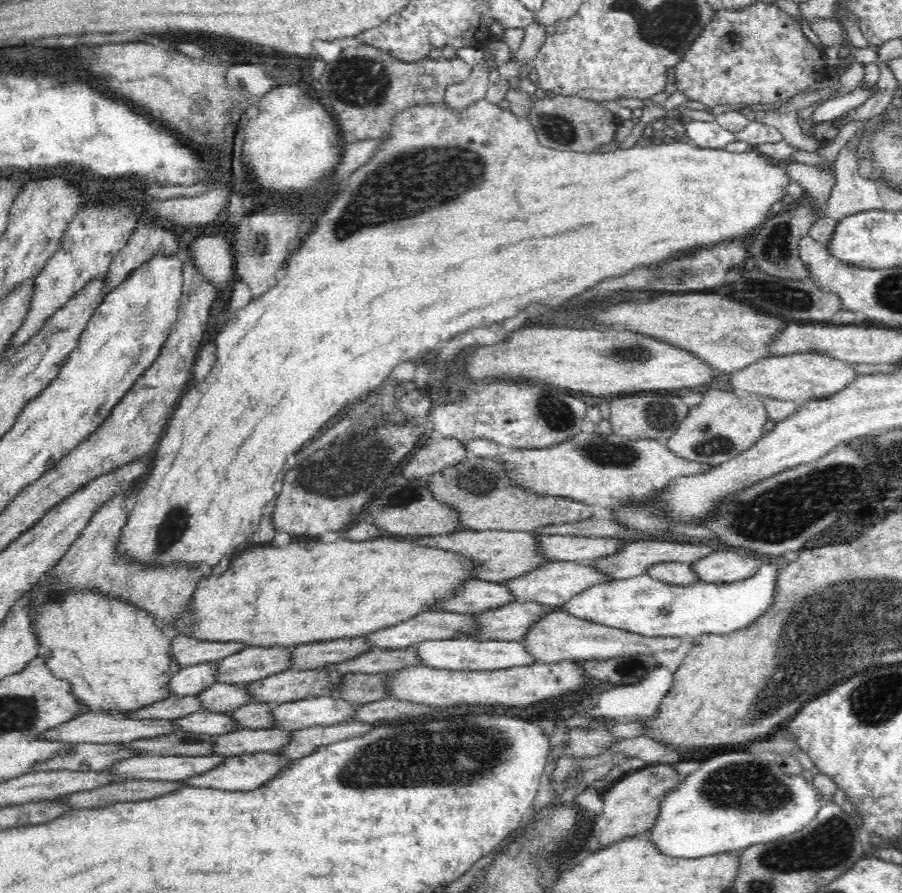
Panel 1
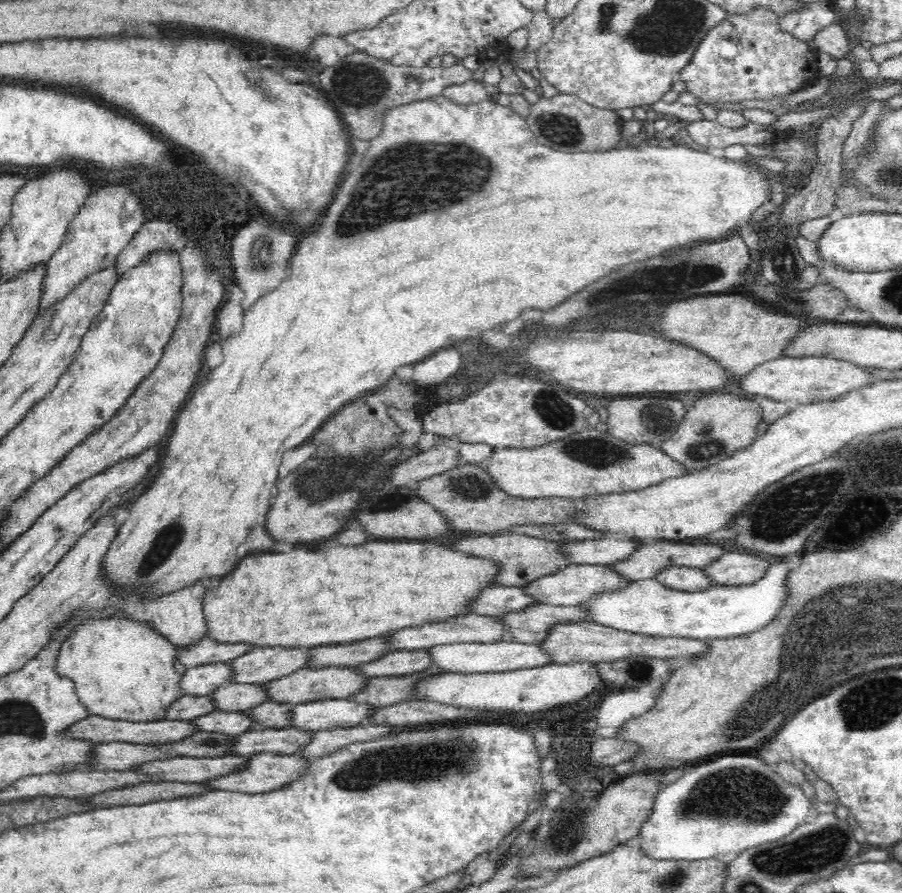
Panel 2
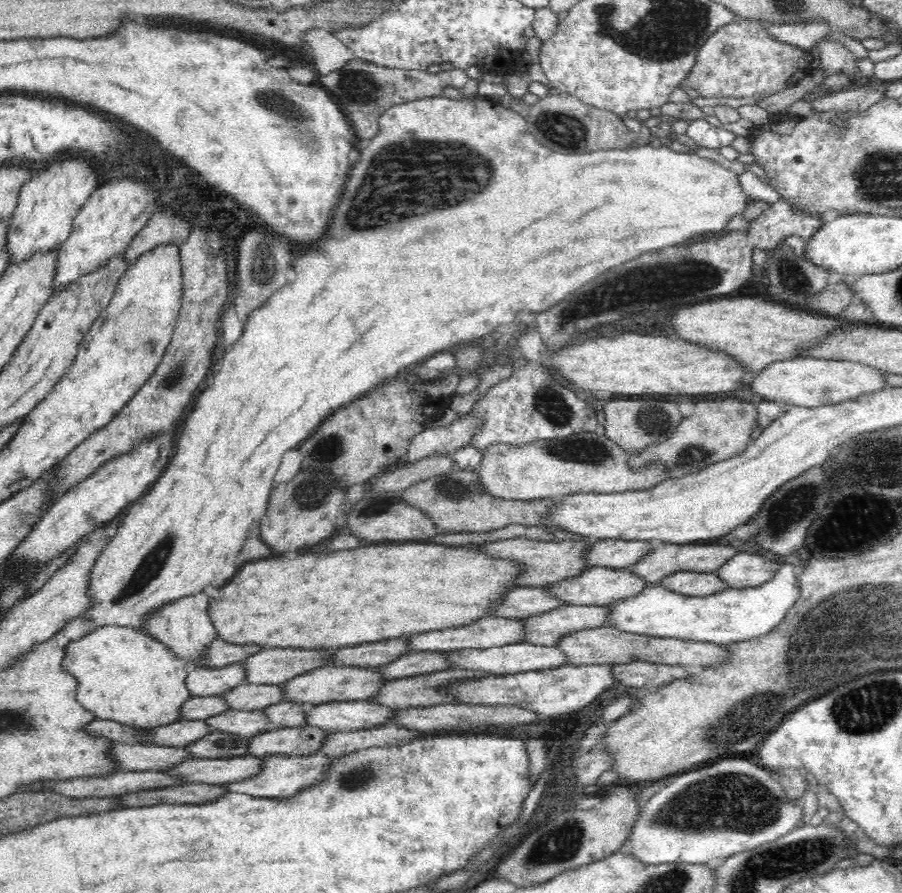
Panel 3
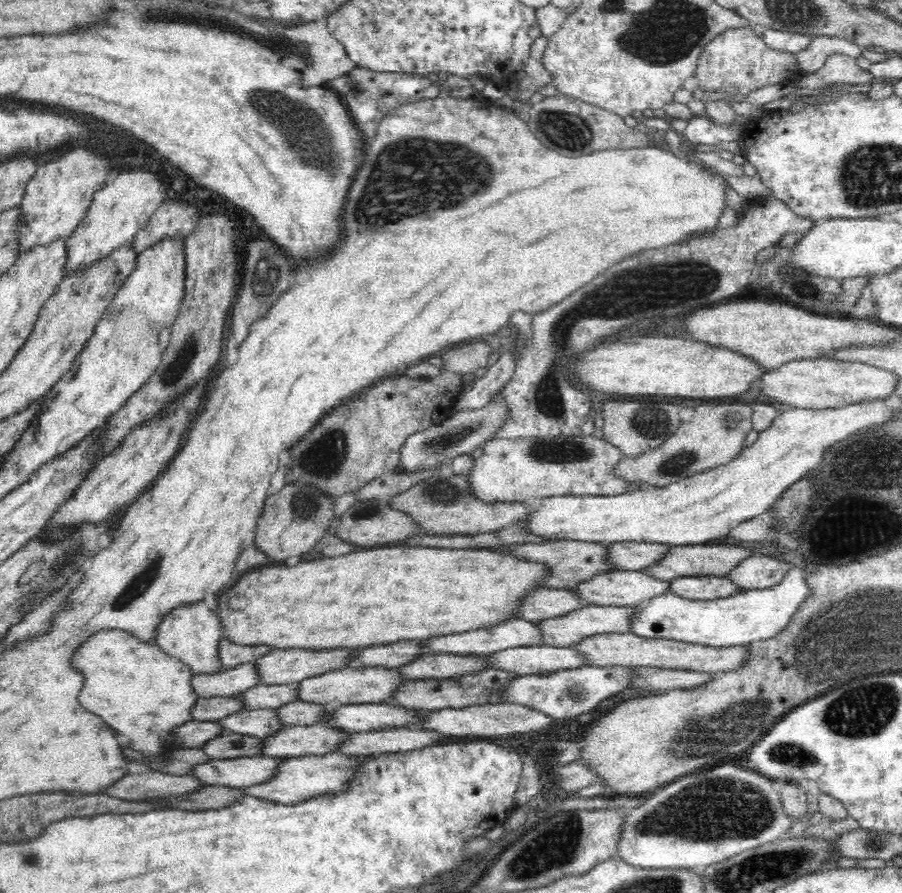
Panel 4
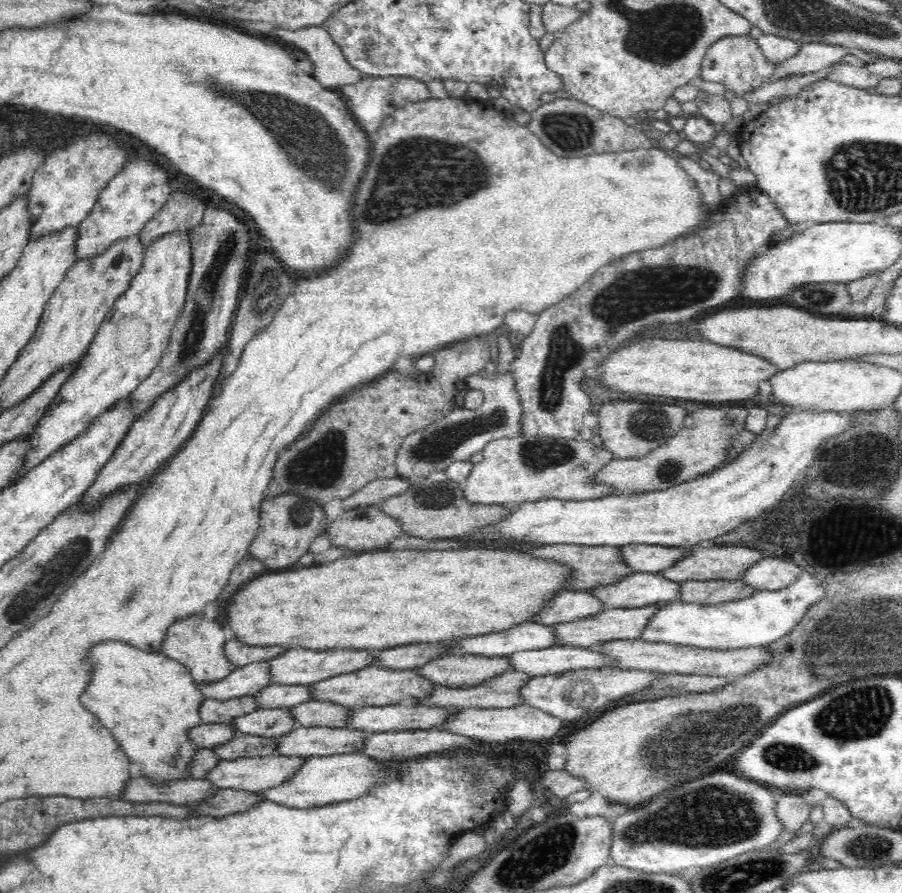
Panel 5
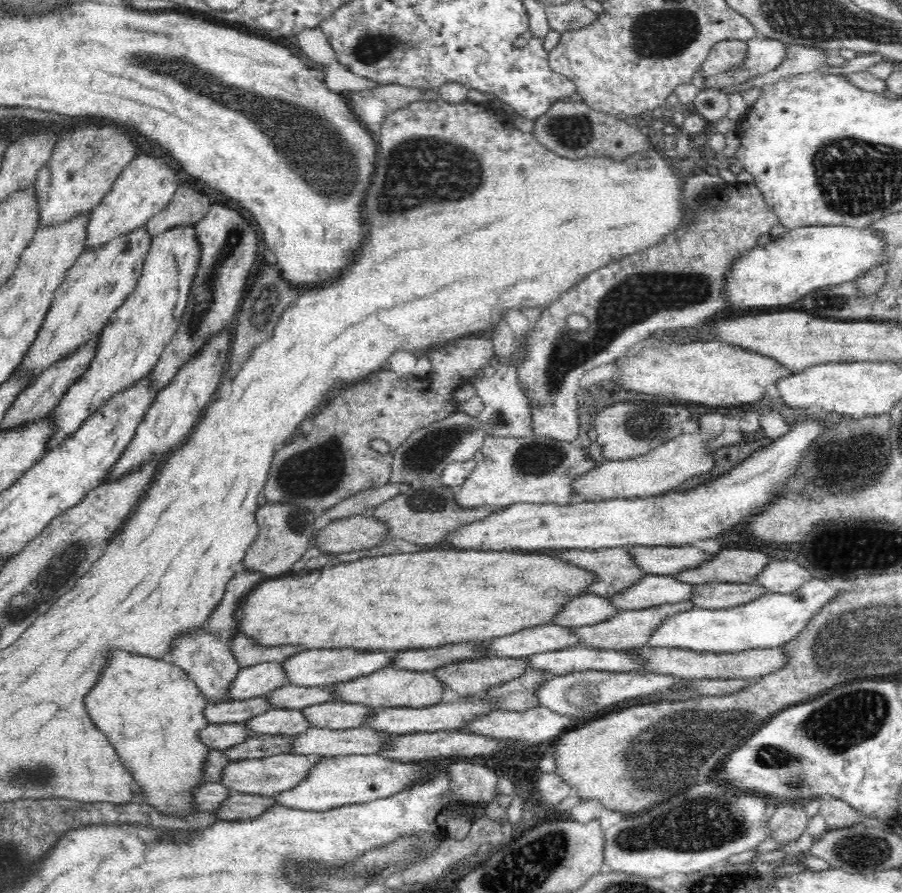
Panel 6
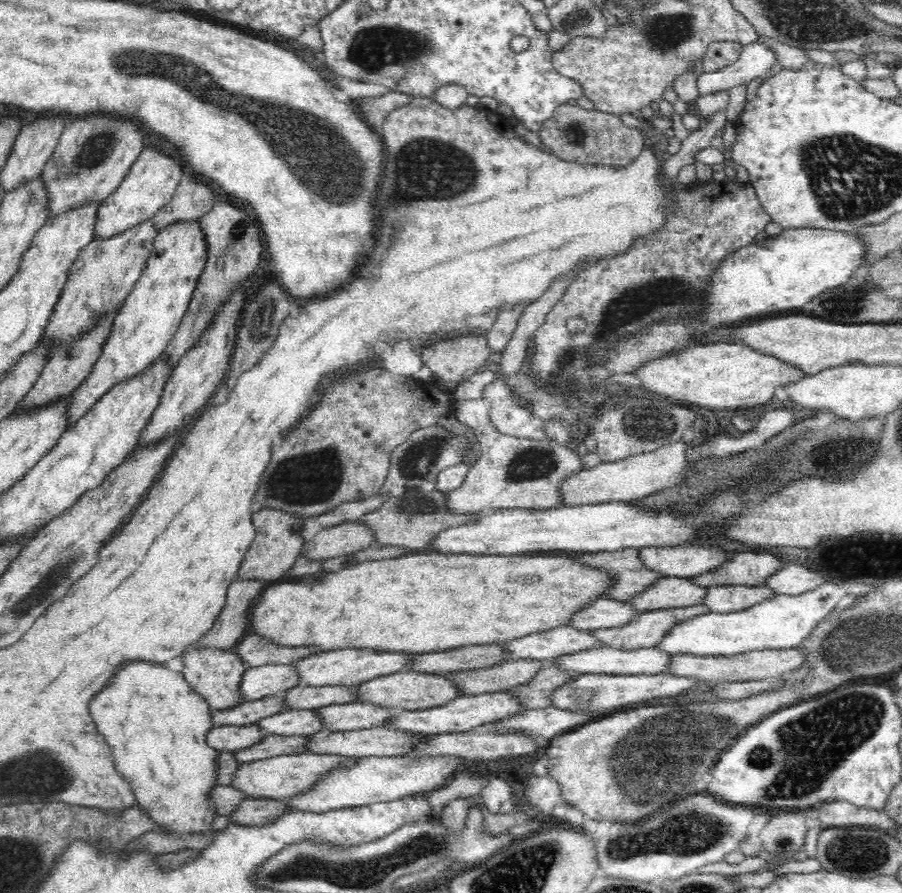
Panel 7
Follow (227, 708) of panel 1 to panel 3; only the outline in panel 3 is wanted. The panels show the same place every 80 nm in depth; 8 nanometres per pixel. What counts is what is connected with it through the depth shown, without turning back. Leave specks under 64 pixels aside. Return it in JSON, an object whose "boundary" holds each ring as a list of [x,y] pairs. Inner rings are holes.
{"boundary":[[[244,683],[221,694],[232,710],[265,709],[283,700],[281,685]]]}

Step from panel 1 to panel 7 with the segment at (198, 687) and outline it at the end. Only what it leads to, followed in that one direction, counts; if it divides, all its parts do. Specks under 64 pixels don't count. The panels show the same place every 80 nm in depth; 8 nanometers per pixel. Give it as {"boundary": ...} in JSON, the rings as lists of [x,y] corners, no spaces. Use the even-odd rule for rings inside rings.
{"boundary":[[[293,664],[262,665],[246,670],[241,679],[241,694],[253,701],[298,687],[298,673]]]}

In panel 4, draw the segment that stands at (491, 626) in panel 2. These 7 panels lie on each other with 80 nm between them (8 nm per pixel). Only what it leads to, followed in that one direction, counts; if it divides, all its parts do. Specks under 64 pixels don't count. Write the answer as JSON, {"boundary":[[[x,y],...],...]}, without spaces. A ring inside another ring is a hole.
{"boundary":[[[514,618],[505,620],[504,623],[498,623],[497,626],[482,627],[478,630],[458,633],[458,636],[437,636],[437,638],[424,639],[423,650],[430,653],[446,653],[453,655],[478,655],[484,656],[499,650],[507,648],[516,648],[519,646],[540,645],[540,629],[533,622]]]}

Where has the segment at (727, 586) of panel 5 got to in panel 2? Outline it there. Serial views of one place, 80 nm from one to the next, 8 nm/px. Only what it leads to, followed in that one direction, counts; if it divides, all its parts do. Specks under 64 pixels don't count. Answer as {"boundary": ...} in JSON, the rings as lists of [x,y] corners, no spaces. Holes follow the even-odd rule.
{"boundary":[[[668,567],[660,571],[655,579],[664,586],[679,591],[702,591],[714,586],[703,569],[694,567]]]}

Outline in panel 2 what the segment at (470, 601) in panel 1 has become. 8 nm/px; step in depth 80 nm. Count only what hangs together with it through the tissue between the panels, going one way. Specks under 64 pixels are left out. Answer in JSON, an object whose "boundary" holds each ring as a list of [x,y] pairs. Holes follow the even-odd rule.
{"boundary":[[[494,585],[486,587],[473,604],[474,614],[497,617],[518,612],[527,606],[540,603],[528,596],[521,587]]]}

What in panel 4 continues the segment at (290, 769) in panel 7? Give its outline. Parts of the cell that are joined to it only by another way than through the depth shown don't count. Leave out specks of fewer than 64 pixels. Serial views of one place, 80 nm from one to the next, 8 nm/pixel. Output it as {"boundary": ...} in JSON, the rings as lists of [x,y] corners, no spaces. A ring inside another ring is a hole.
{"boundary":[[[258,754],[240,758],[211,760],[196,765],[190,772],[206,785],[243,789],[272,779],[277,774],[281,759]]]}

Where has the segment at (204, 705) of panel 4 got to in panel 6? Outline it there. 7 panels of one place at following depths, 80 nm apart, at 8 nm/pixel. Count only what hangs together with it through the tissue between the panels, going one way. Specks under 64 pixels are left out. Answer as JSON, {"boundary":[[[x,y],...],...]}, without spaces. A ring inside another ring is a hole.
{"boundary":[[[271,692],[246,700],[224,701],[206,705],[205,717],[210,724],[245,723],[257,714],[272,709],[269,703]]]}

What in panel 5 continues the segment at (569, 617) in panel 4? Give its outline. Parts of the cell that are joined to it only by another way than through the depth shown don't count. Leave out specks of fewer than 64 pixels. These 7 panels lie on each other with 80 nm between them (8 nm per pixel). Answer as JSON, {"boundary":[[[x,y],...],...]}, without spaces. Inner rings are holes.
{"boundary":[[[657,602],[640,608],[615,608],[604,609],[586,618],[579,618],[572,622],[563,622],[551,624],[555,634],[556,645],[560,646],[581,646],[584,648],[592,648],[606,641],[630,640],[641,638],[642,629],[648,624],[651,616],[664,604],[669,602]]]}

